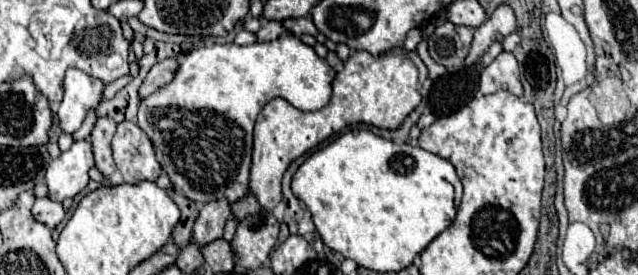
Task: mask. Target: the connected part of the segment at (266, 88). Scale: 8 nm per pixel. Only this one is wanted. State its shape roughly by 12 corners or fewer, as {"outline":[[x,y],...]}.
{"outline":[[290,33],[178,55],[142,99],[176,191],[248,195],[252,129],[280,97],[332,99],[336,71]]}

